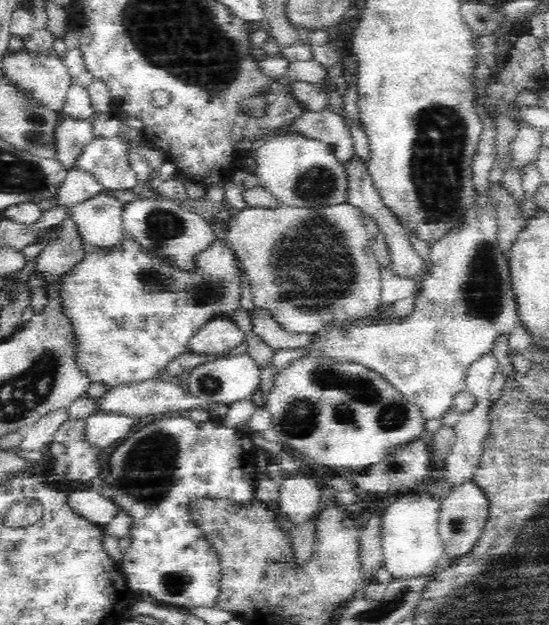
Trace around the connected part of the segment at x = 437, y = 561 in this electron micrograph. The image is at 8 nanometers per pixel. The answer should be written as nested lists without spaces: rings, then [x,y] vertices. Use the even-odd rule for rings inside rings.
[[[430,494],[418,496],[418,500],[412,496],[412,500],[404,502],[398,500],[383,510],[381,545],[383,552],[383,563],[386,571],[394,579],[414,575],[435,574],[441,565],[446,562],[447,554],[444,541],[438,530],[439,501],[434,500]]]

